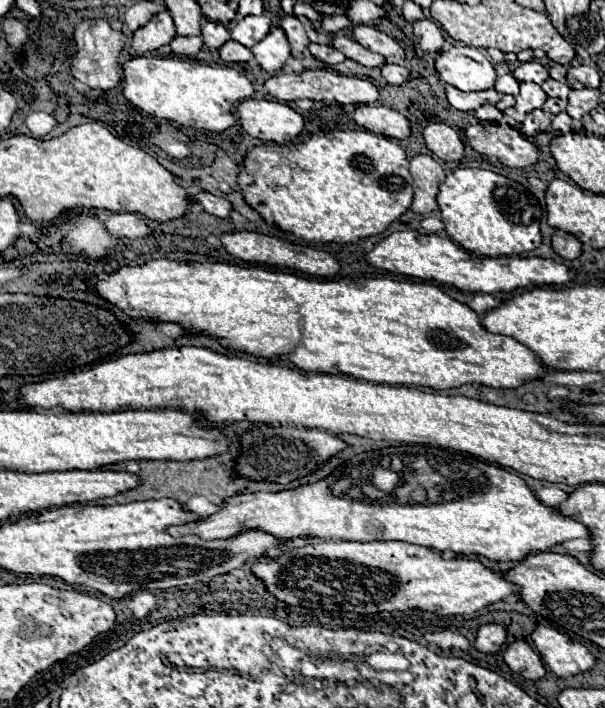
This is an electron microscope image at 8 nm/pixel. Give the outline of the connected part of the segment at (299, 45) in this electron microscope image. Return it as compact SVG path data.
M286 16L286 18L282 18L280 26L284 28L284 32L286 32L286 36L288 36L288 42L290 42L290 46L292 46L294 52L304 52L304 50L308 48L310 40L306 28L296 16Z

